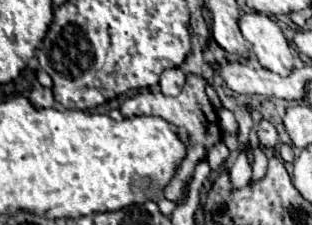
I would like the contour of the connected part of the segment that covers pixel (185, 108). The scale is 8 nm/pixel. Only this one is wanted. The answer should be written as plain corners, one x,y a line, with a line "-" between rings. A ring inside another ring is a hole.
187,74
187,82
181,90
179,96
175,98
169,98
169,96
163,96
161,92
139,92
135,94
133,98
127,98
123,104
121,104
121,112
131,118
131,116
141,116
141,114
151,114
151,116
161,116
165,118
167,122
179,126
187,146
189,146
189,152
187,152
187,158
181,162
175,178
171,180
171,184
165,188
165,198
175,202
175,204
183,204
185,202
185,184
193,178
193,170
195,166
207,158
209,150
221,142
221,128
219,128
219,116
215,112
215,106
211,104
207,92
205,92
205,78
203,76
195,76
195,74

